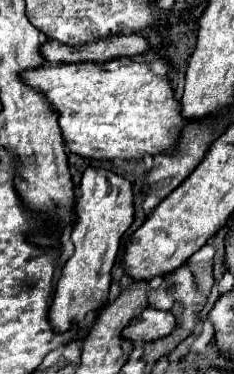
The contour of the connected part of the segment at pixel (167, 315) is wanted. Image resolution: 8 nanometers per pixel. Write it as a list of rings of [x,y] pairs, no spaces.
[[[147,308],[137,318],[133,318],[133,322],[129,322],[129,326],[125,326],[121,334],[125,338],[131,338],[131,342],[153,342],[167,336],[175,328],[175,324],[177,322],[171,312]]]

